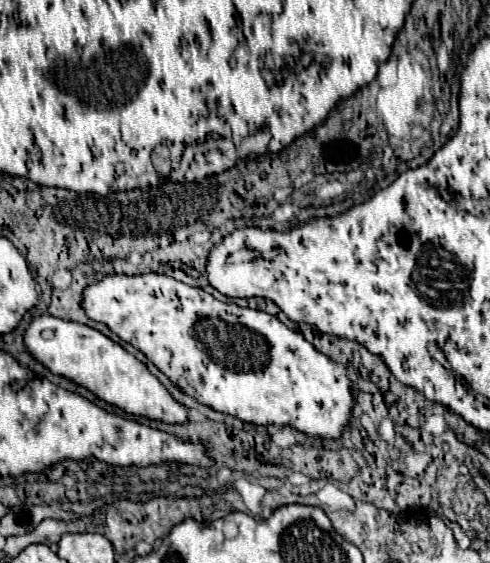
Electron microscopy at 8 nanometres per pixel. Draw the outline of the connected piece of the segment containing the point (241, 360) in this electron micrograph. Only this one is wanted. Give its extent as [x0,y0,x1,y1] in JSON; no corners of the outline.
[82,273,354,439]

